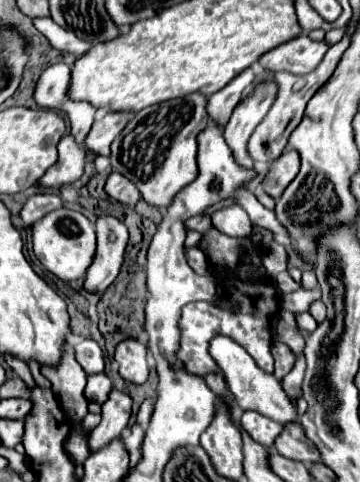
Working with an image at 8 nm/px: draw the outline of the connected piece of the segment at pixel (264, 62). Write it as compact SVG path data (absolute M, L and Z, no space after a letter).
M300 35L294 41L284 43L282 47L276 47L266 53L258 63L276 73L276 71L290 71L290 73L310 73L324 53L328 51L326 41L312 41L308 35Z

